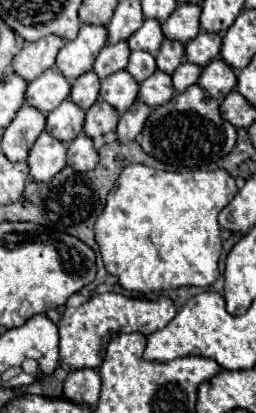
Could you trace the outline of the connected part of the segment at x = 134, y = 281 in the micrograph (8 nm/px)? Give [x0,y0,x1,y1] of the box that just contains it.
[94,164,236,292]

